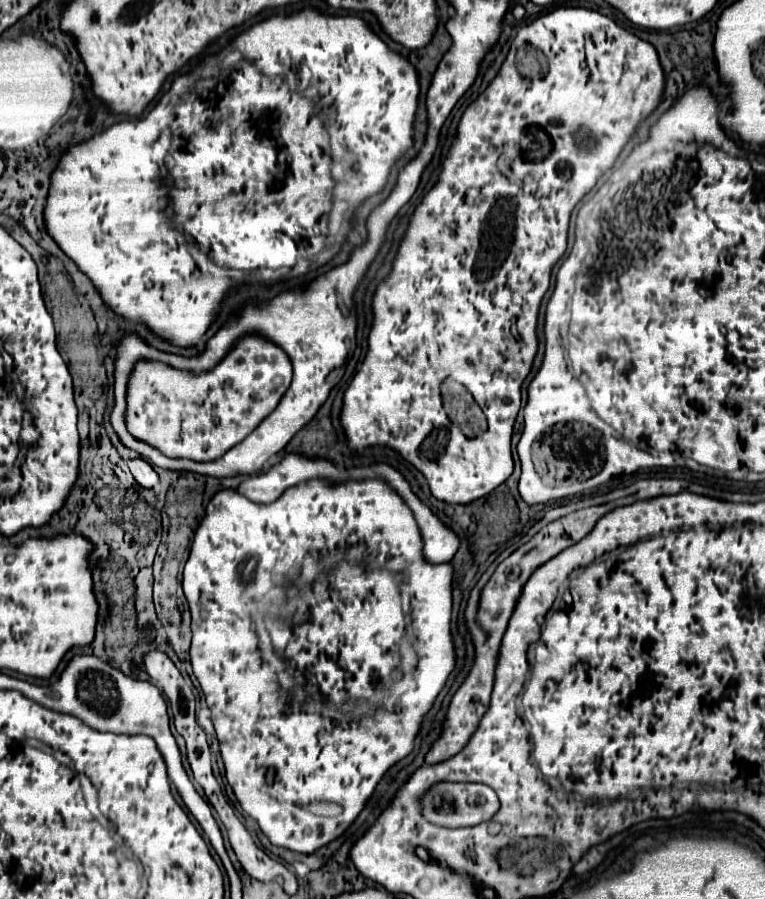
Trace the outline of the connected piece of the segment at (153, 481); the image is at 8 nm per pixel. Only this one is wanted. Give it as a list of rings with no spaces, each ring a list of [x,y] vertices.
[[[133,458],[129,460],[129,470],[135,476],[135,480],[143,486],[143,488],[155,488],[159,484],[159,476],[153,470],[153,466],[143,460],[143,458]]]

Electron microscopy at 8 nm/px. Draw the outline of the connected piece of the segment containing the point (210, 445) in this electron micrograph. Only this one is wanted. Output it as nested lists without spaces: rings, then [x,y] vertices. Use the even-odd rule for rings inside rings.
[[[261,336],[241,338],[215,370],[203,372],[199,376],[161,366],[159,362],[137,362],[127,392],[129,432],[135,438],[149,442],[151,446],[157,446],[169,458],[189,458],[197,462],[217,460],[229,448],[239,444],[249,432],[253,432],[259,422],[275,410],[281,396],[291,384],[291,374],[293,368],[287,354]]]

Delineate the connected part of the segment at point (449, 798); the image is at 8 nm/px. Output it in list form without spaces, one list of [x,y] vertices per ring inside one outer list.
[[[435,784],[431,790],[425,792],[421,798],[423,814],[429,822],[447,828],[461,828],[461,826],[475,826],[489,818],[493,818],[499,810],[497,794],[485,784]]]

